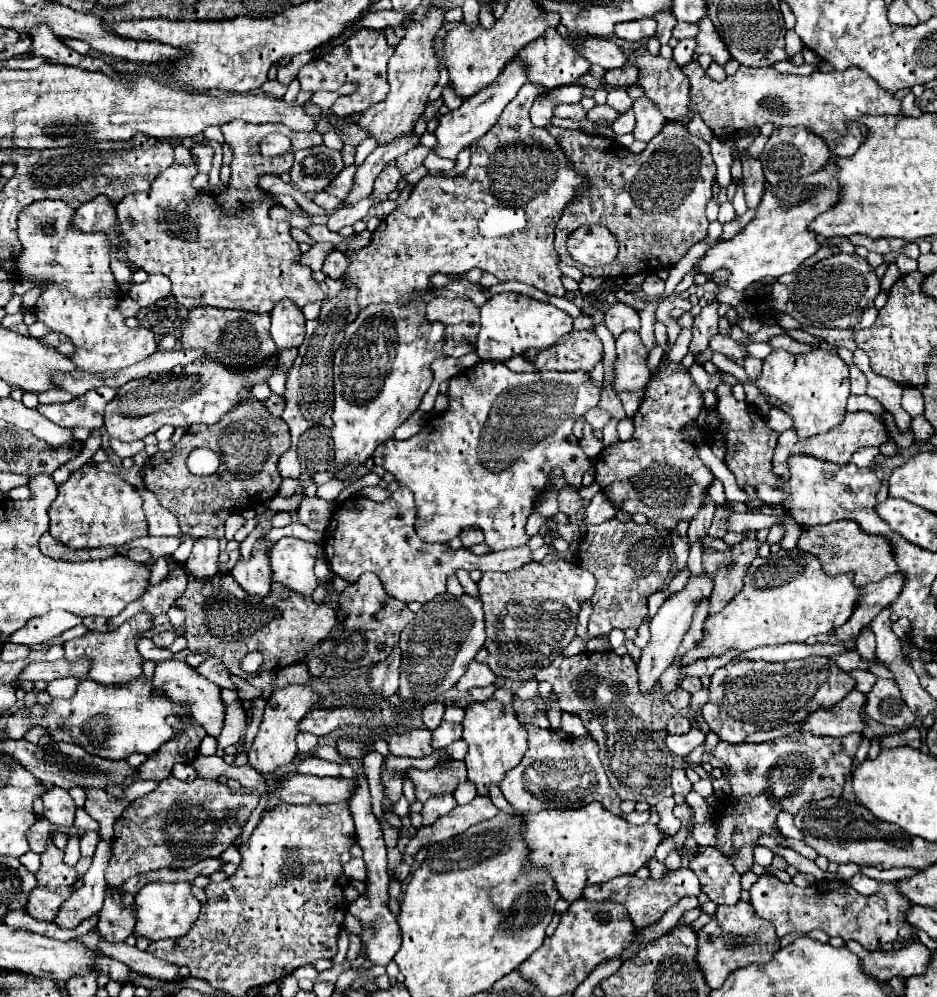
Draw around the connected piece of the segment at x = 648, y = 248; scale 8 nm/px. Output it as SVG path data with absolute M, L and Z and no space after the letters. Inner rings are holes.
M666 121L660 133L638 155L630 153L618 141L612 141L606 137L590 135L584 131L570 131L562 127L546 127L546 129L558 141L558 145L564 147L566 155L576 165L576 171L586 175L590 181L590 193L584 193L580 199L570 203L556 225L554 245L562 263L574 265L582 269L584 275L592 275L592 277L630 277L636 273L658 273L662 269L674 267L694 243L706 237L706 231L708 231L706 205L714 195L712 187L716 183L716 165L710 153L696 151L696 137L688 133L686 125L678 121ZM590 223L606 225L620 245L620 251L610 265L586 267L574 261L566 251L566 239L572 235L572 231L578 229L580 225L590 225Z

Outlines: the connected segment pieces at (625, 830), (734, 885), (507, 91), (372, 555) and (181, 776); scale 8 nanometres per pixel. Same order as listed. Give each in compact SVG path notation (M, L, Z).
M588 803L580 809L540 811L536 815L524 815L526 831L524 841L532 849L532 865L546 865L556 881L558 893L568 903L582 897L582 889L594 883L606 883L618 875L634 875L650 857L666 833L654 825L632 825L624 817L618 817L604 809L602 803Z
M702 849L690 869L698 875L702 891L718 905L736 905L740 901L740 873L716 849Z
M514 59L506 65L506 69L498 75L498 81L494 81L494 85L482 89L480 93L476 95L470 95L464 99L462 107L456 109L456 111L448 111L440 117L440 123L438 123L438 129L434 131L436 139L438 139L438 145L436 145L436 153L440 157L446 157L446 159L452 159L456 161L456 155L470 147L478 137L486 135L490 131L490 127L496 123L498 115L502 113L502 109L516 97L518 89L526 83L528 79L528 73L524 69L524 61L522 59Z
M398 487L384 503L376 503L366 497L352 497L340 503L330 517L322 539L330 569L348 583L354 583L366 571L374 571L394 599L404 603L428 603L436 595L446 593L446 579L458 569L480 569L482 573L514 571L532 561L532 549L528 545L474 555L464 547L452 549L440 543L422 543L412 527L412 511L416 511L416 505L410 489L406 487Z
M185 763L175 764L172 768L172 775L181 781L192 781L198 777L193 765L188 765Z

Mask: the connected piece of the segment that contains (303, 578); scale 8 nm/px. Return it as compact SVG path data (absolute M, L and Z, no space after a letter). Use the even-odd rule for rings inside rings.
M282 537L270 549L270 567L274 581L302 595L310 595L316 587L316 553L316 543L308 543L296 537Z

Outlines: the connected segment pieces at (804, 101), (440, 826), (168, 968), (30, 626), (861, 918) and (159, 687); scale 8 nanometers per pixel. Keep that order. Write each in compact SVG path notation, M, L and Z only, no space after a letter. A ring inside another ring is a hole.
M690 61L682 67L682 71L690 79L690 107L702 115L704 123L714 131L716 137L726 137L748 127L762 127L764 123L772 123L774 127L802 125L822 137L834 157L846 157L854 155L866 139L868 129L858 121L860 117L906 117L902 113L902 103L892 93L886 93L866 71L858 67L850 67L842 73L818 71L810 77L800 77L782 75L772 67L754 69L742 65L722 83L710 81L698 61Z
M476 795L468 805L458 805L446 817L440 817L434 825L420 827L404 851L408 855L416 855L420 847L438 843L438 841L446 841L446 839L466 831L468 827L494 817L496 813L498 813L498 809L494 807L494 803L490 801L488 795Z
M94 927L92 933L98 933L100 953L126 963L130 969L134 969L146 977L156 977L156 979L164 979L164 981L180 979L176 965L170 965L170 963L154 957L148 951L140 951L138 947L128 947L126 943L110 943L110 941L106 941L106 937L100 933L98 927Z
M50 611L42 617L34 617L22 629L12 633L8 641L22 643L22 645L38 645L48 643L50 639L58 637L62 631L82 625L82 617L68 613L68 611Z
M774 875L760 877L750 889L752 905L758 917L770 921L776 927L778 937L788 933L806 935L812 929L820 929L830 937L854 939L868 951L880 951L886 943L910 943L916 937L916 929L906 921L908 909L914 905L900 891L896 881L880 881L878 893L860 895L846 881L816 881L804 889L794 883L782 883Z
M180 659L160 661L160 663L156 663L152 683L154 683L156 693L164 693L164 695L172 697L174 701L190 703L194 719L200 721L200 725L206 729L208 735L212 735L212 737L220 735L222 719L224 719L224 703L220 699L220 687L214 685L212 681L206 681L206 677L202 677L200 673L194 673L192 665L188 665L186 661L180 661Z

